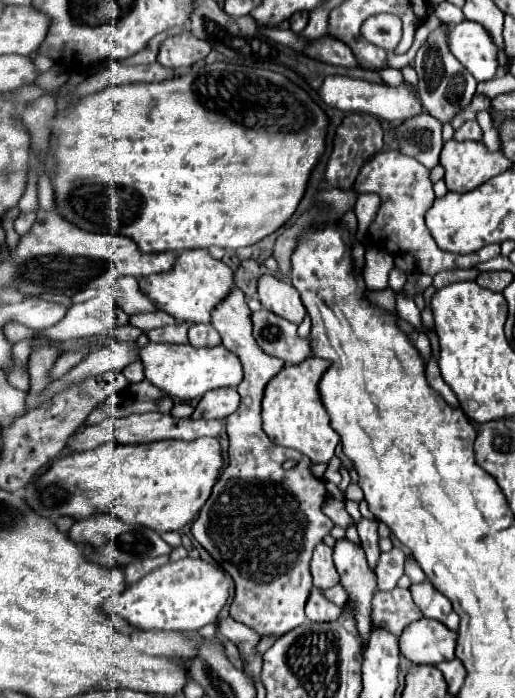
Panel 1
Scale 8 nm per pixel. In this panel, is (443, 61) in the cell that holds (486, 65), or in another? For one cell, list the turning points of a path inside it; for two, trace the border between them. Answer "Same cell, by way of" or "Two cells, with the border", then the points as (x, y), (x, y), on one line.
Two cells, with the border (448, 25), (445, 30), (445, 36), (447, 37), (450, 53), (463, 65), (463, 68), (466, 68), (474, 76), (474, 79), (479, 84)

